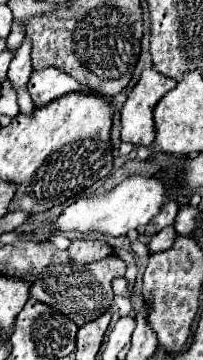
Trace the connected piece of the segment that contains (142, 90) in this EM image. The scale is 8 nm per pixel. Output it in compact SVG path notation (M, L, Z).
M153 68L141 72L139 82L127 94L127 102L121 108L121 140L131 144L149 146L155 140L153 108L165 92L175 88L175 80L167 78Z

